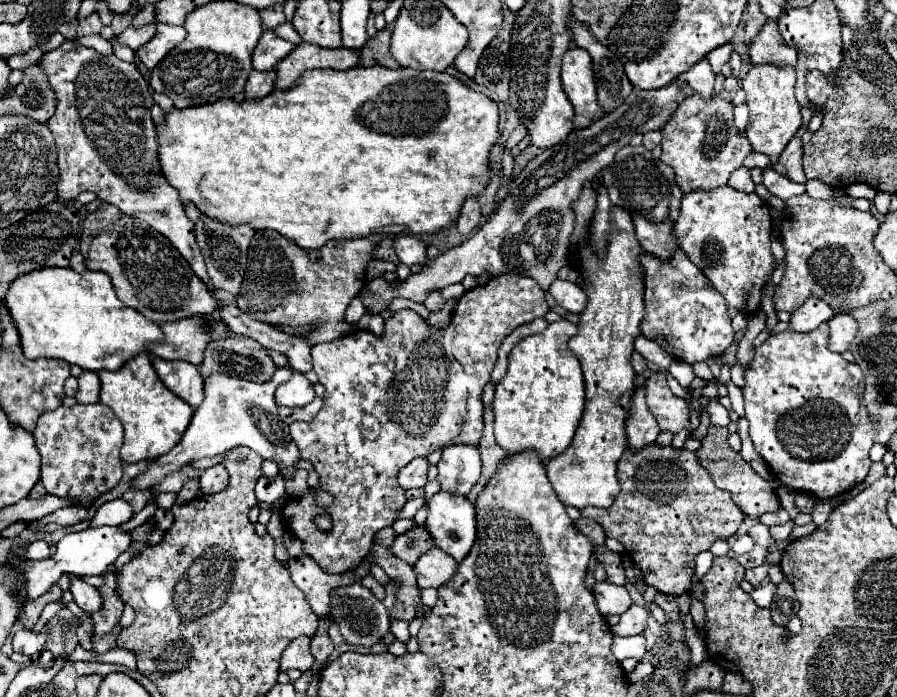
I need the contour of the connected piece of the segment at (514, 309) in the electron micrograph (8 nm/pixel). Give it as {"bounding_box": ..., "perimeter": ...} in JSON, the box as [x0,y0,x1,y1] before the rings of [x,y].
{"bounding_box":[282,275,550,573],"perimeter":[[[498,275],[486,285],[478,285],[462,295],[454,309],[454,317],[446,329],[428,325],[416,311],[400,309],[386,323],[380,335],[372,331],[354,331],[332,343],[320,343],[312,347],[312,363],[318,381],[326,387],[324,407],[310,423],[292,423],[292,439],[300,449],[300,457],[310,461],[320,475],[318,489],[334,495],[334,505],[326,513],[334,519],[332,533],[316,529],[314,515],[322,511],[314,503],[314,497],[302,495],[286,501],[282,513],[286,525],[304,541],[304,553],[318,561],[326,573],[340,573],[350,567],[358,567],[366,559],[374,535],[378,529],[388,527],[396,521],[396,513],[406,503],[405,491],[398,485],[398,471],[416,457],[426,457],[430,451],[444,449],[450,445],[474,445],[478,441],[462,441],[460,433],[464,427],[468,383],[472,375],[492,373],[498,359],[498,347],[504,337],[510,335],[518,325],[530,323],[532,319],[546,315],[550,307],[544,301],[544,291],[532,277],[524,275]]]}

